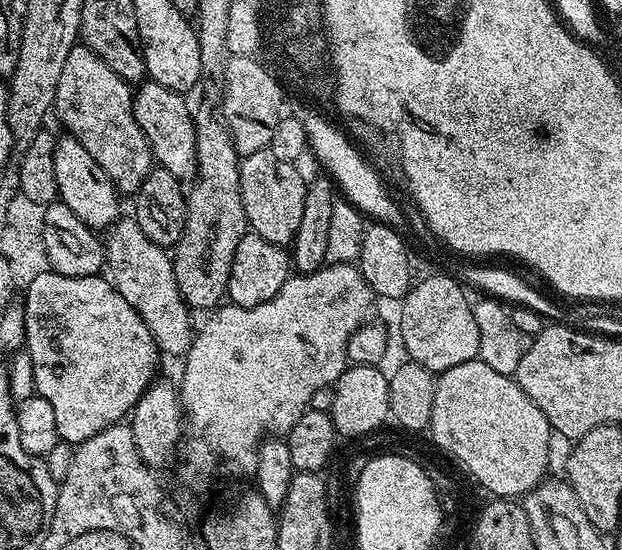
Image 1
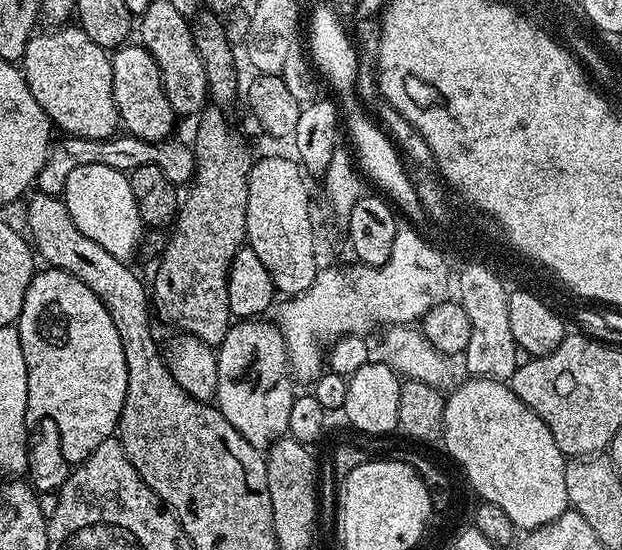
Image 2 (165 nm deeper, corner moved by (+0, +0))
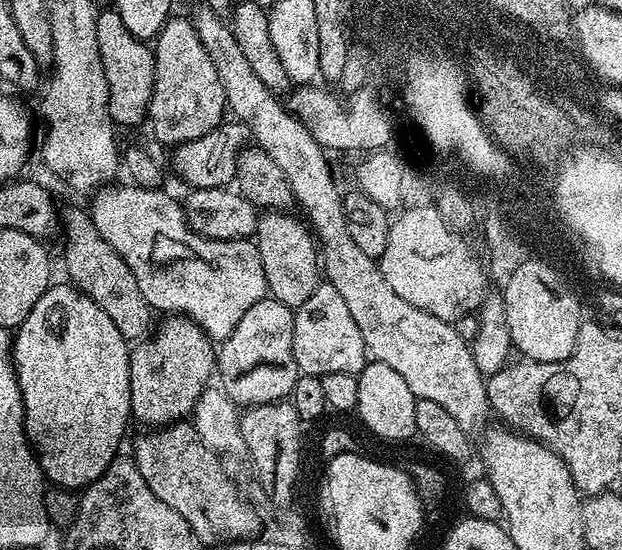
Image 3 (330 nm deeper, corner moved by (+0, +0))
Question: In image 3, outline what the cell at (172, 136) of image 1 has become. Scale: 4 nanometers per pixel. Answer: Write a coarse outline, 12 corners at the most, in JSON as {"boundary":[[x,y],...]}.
{"boundary":[[114,10],[97,15],[108,112],[148,119],[156,58]]}

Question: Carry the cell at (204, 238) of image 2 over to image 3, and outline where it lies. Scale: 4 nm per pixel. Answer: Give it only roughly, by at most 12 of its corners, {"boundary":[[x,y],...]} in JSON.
{"boundary":[[183,314],[129,351],[131,419],[191,417],[218,368]]}

